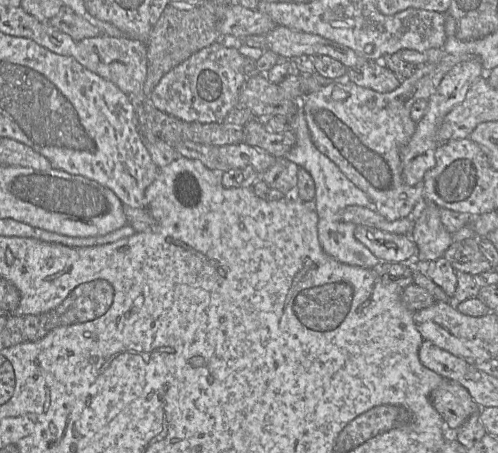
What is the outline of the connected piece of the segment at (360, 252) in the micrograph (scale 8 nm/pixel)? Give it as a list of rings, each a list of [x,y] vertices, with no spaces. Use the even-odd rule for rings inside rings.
[[[301,100],[297,101],[297,112],[292,118],[292,131],[296,136],[295,146],[285,155],[287,160],[307,170],[315,183],[315,199],[311,204],[318,214],[318,239],[323,251],[338,262],[364,269],[372,269],[381,261],[354,235],[358,225],[341,220],[341,211],[348,206],[372,208],[372,201],[356,187],[331,161],[314,145]]]

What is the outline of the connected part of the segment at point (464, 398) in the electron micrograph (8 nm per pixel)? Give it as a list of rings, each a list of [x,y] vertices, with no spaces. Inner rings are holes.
[[[447,378],[432,391],[430,400],[449,432],[456,431],[474,412],[482,409],[465,387]]]

